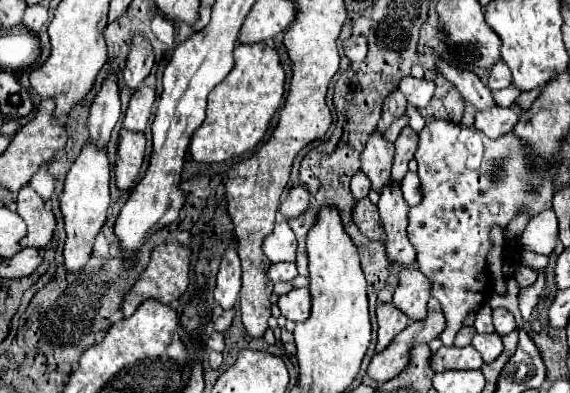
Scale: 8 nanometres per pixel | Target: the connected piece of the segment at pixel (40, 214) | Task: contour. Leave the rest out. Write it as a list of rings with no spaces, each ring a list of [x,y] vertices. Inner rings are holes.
[[[30,185],[18,191],[16,203],[18,203],[18,215],[28,225],[28,231],[22,237],[22,247],[44,249],[54,235],[54,227],[56,227],[54,213],[46,207],[44,199]]]

